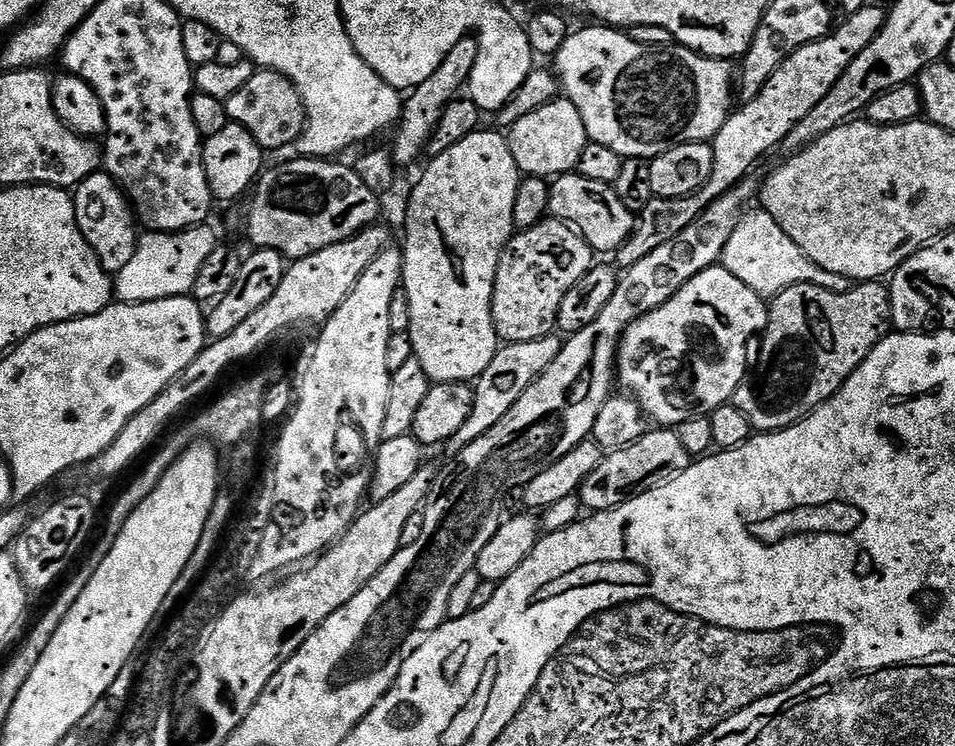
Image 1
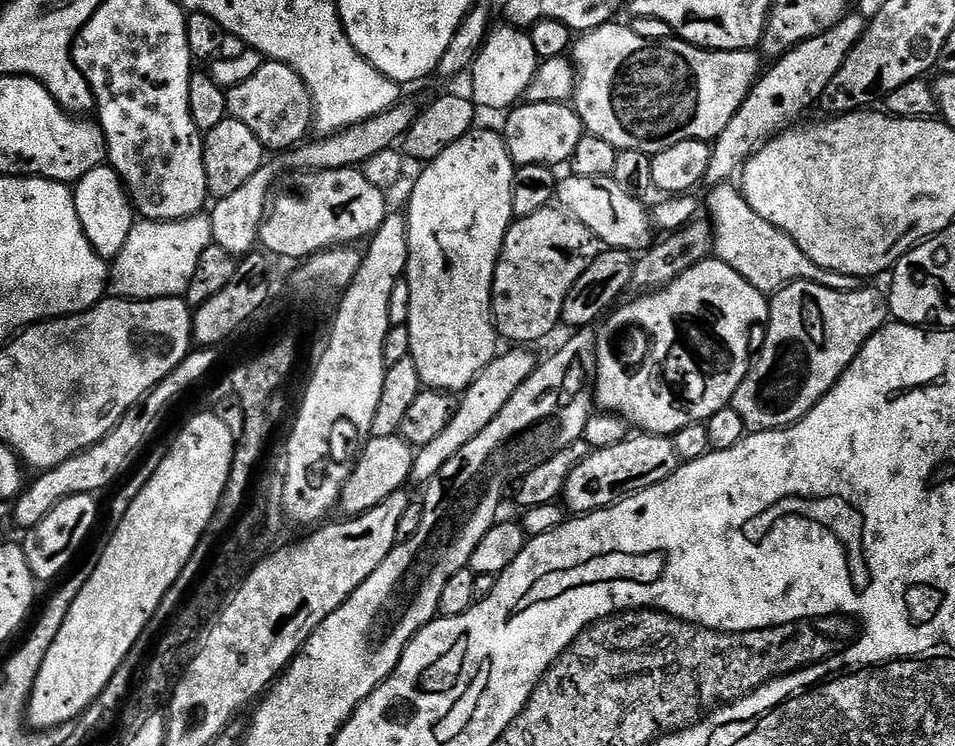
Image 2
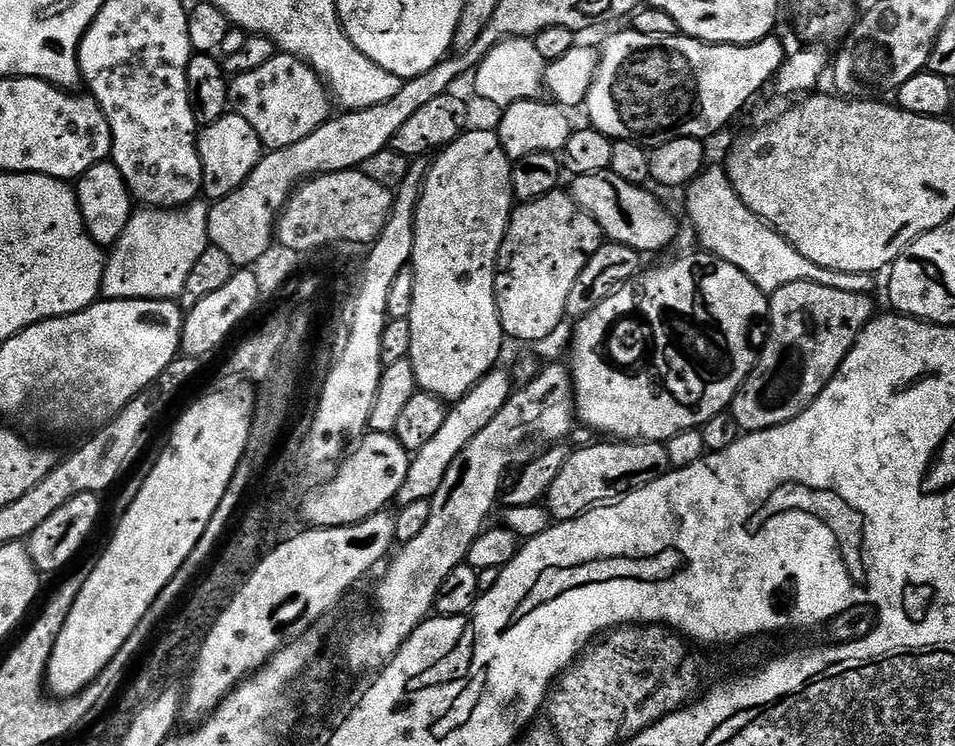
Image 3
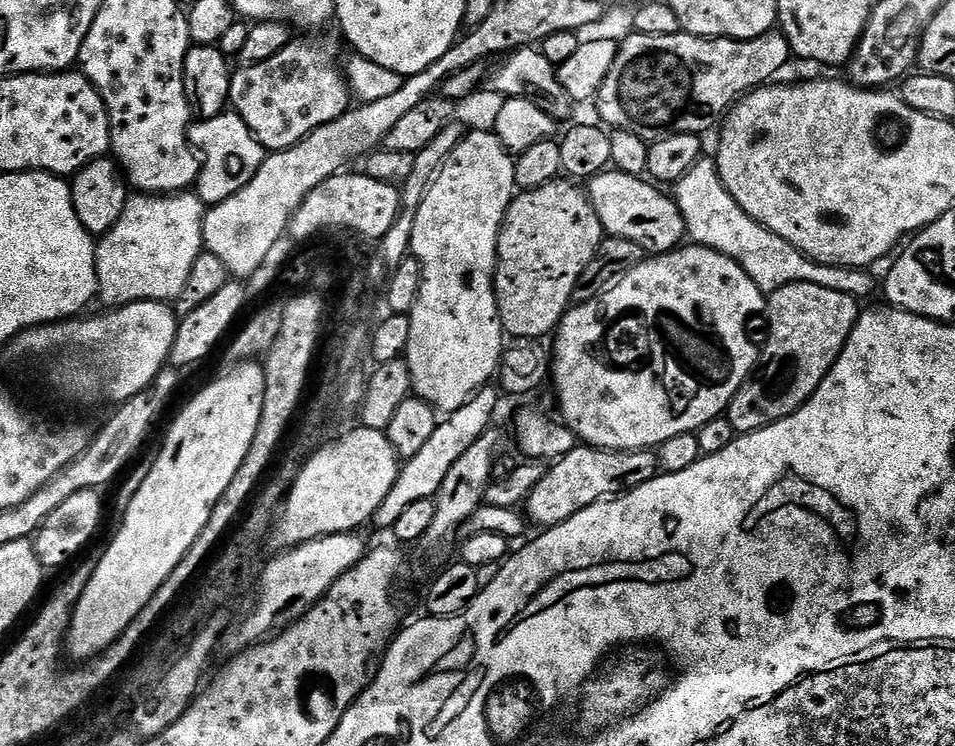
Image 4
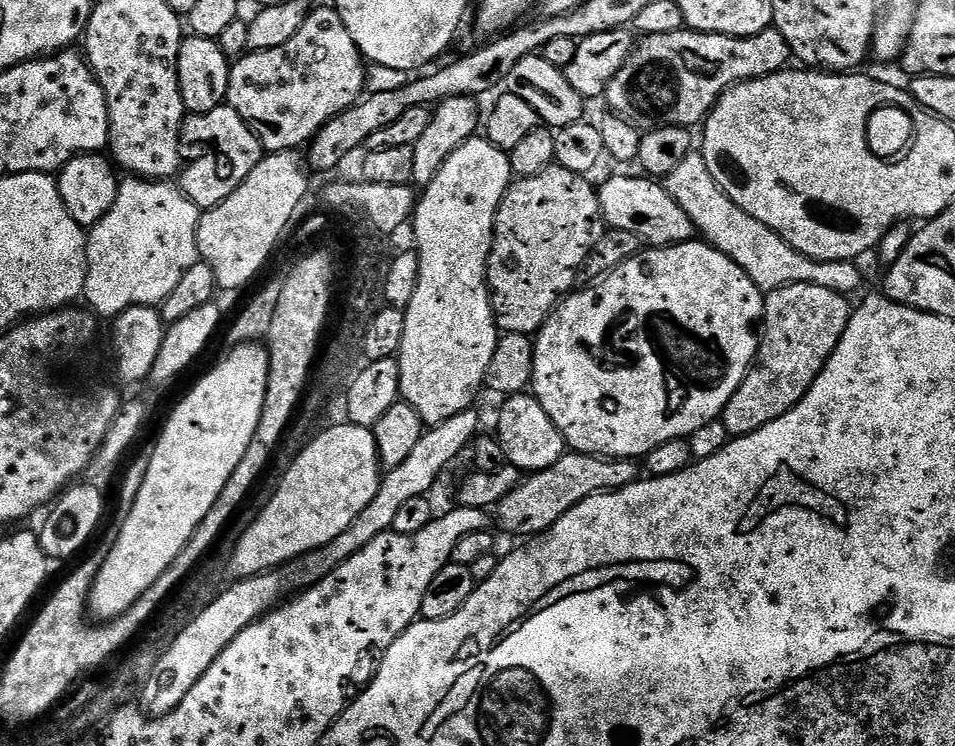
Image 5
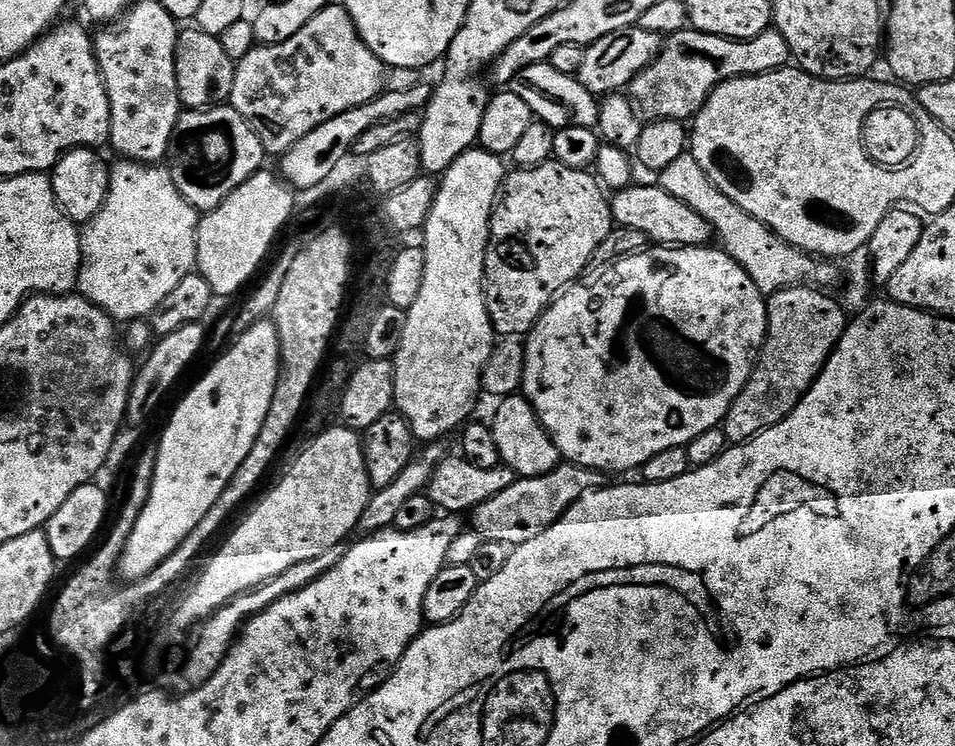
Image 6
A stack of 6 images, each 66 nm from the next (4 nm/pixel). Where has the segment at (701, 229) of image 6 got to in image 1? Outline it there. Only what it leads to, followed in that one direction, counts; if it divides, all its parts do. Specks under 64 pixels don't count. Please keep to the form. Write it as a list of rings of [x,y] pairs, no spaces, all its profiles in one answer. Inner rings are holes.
[[[565,174],[551,181],[548,211],[555,219],[571,224],[596,254],[615,253],[632,233],[634,213],[622,206],[622,198],[618,198],[615,187],[579,174]]]

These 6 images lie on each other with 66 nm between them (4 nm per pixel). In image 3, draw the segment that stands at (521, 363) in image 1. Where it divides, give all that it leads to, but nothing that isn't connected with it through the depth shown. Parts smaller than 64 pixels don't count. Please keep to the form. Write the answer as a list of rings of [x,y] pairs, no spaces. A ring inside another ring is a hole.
[[[495,368],[483,376],[479,383],[466,393],[463,399],[457,401],[449,411],[446,422],[442,424],[437,434],[434,434],[430,438],[430,442],[426,442],[425,446],[422,446],[422,450],[411,457],[406,480],[396,499],[397,503],[404,507],[411,502],[431,499],[431,496],[441,484],[442,478],[445,477],[450,462],[494,420],[511,393],[511,375],[505,369],[502,371],[502,368]]]

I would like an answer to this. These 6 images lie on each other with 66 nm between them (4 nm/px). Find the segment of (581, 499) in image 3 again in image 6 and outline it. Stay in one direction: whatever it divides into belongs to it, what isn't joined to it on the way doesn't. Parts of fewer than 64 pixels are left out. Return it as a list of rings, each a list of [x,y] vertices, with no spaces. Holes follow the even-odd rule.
[[[561,462],[549,473],[538,477],[518,478],[506,490],[494,494],[494,498],[486,498],[480,506],[470,513],[471,531],[479,534],[481,541],[502,542],[509,546],[525,544],[530,538],[538,538],[542,530],[554,526],[582,494],[603,488],[606,476],[603,472],[595,472],[592,468],[583,468],[577,464]]]

